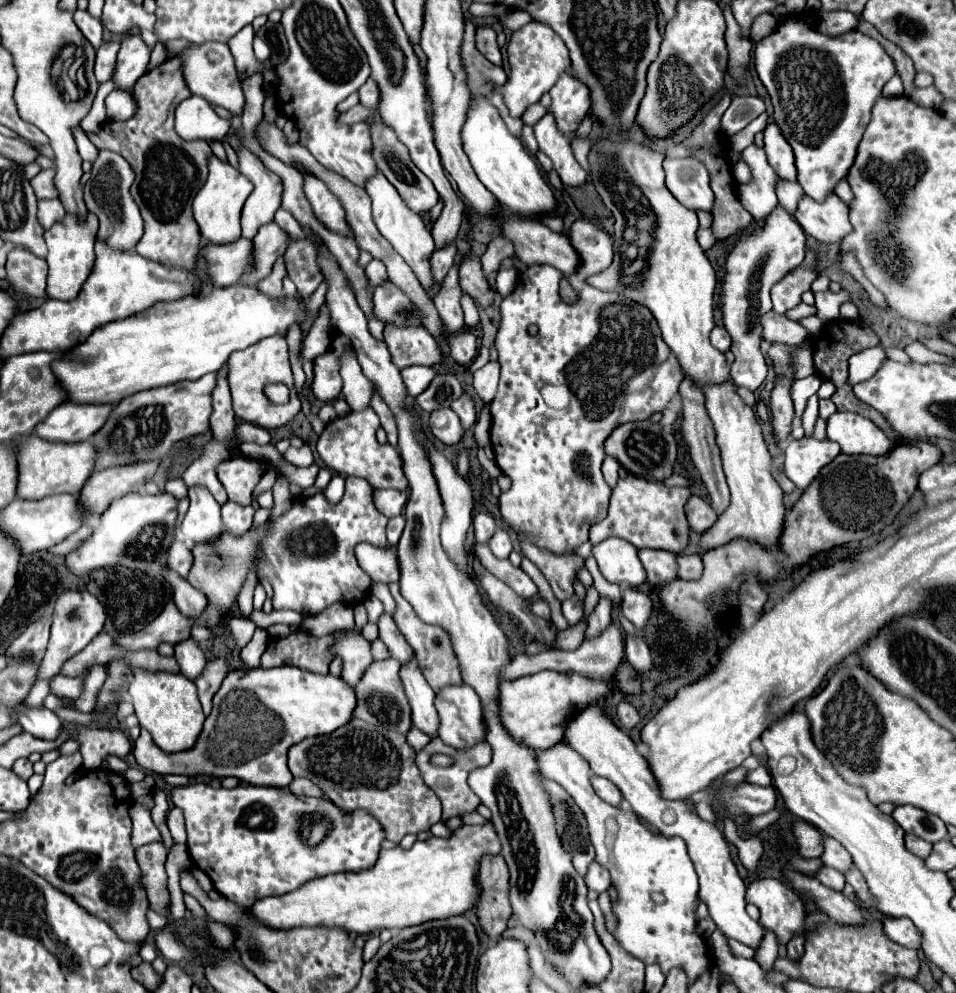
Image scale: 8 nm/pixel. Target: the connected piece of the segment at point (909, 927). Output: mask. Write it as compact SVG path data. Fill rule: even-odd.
M888 917L882 921L882 927L884 927L884 935L886 935L886 927L888 927L888 939L892 939L894 943L900 943L900 945L916 949L916 951L920 949L920 933L916 933L916 927L912 925L912 921Z

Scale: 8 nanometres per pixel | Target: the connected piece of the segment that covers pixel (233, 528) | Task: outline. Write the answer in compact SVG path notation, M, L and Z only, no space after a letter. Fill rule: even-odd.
M228 501L222 507L222 525L234 537L242 537L244 533L250 531L252 517L254 517L254 507L240 507L232 501Z

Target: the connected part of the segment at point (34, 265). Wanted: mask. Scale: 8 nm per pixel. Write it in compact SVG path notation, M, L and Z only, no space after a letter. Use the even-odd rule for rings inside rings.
M12 249L6 261L6 281L18 295L26 297L46 297L46 261L24 251Z

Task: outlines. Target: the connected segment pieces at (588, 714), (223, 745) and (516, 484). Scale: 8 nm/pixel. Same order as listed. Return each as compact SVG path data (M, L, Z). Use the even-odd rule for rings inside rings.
M592 705L592 707L576 713L572 717L572 721L568 721L564 739L570 743L572 749L576 749L590 763L590 769L594 771L594 775L610 779L620 789L620 793L630 803L630 807L636 815L640 815L644 821L648 821L662 835L670 835L670 837L674 835L674 837L682 837L686 841L688 855L690 855L694 869L698 873L698 879L700 879L700 899L706 901L710 917L724 931L726 937L736 939L744 945L750 945L752 949L758 949L758 945L764 937L764 929L760 929L758 921L750 919L750 915L746 913L746 899L744 899L746 885L740 879L740 875L730 859L728 841L724 839L722 831L716 825L700 819L696 813L696 805L690 799L670 801L670 799L662 797L660 785L658 785L648 761L636 751L634 741L626 733L622 733L610 721L610 717L606 717L606 713L602 711L602 705Z
M298 667L274 669L238 669L230 671L214 695L214 707L206 717L204 729L190 751L166 755L156 749L150 733L140 731L132 753L144 771L158 775L216 775L236 777L250 785L288 787L292 773L286 767L286 751L294 743L328 735L340 725L352 721L356 709L356 693L350 683L336 675L318 675Z
M576 219L576 221L572 223L572 227L570 227L568 239L570 239L572 245L576 245L576 253L578 253L578 257L580 257L580 265L578 265L578 269L576 269L572 275L568 275L566 279L570 281L570 285L574 287L574 291L580 295L580 301L578 301L576 305L566 305L566 303L560 299L560 295L558 295L558 283L560 283L560 279L564 279L564 275L562 275L558 269L550 267L550 265L532 265L532 267L528 267L524 273L518 275L518 287L516 287L516 291L514 291L510 297L506 297L506 299L502 301L502 305L500 305L500 327L498 327L498 335L496 335L496 349L498 349L498 361L500 361L500 365L502 365L502 375L500 375L498 393L496 393L496 397L494 397L492 405L490 405L490 415L492 415L490 441L492 441L494 455L496 455L496 463L498 463L500 471L512 479L512 487L510 487L506 493L500 495L500 511L502 511L502 515L504 515L512 525L516 525L520 531L532 535L532 537L528 537L528 539L530 539L534 545L540 545L540 547L552 549L552 553L564 553L564 555L570 555L574 547L578 547L580 543L588 541L588 529L590 529L590 525L596 523L596 521L600 521L600 519L604 517L606 509L608 509L608 497L610 497L612 489L608 487L608 483L604 481L602 471L600 471L602 461L604 461L604 457L606 457L606 455L604 455L604 441L606 441L606 437L608 437L620 423L626 423L626 409L622 409L626 395L648 389L648 387L650 387L650 381L652 381L652 377L654 377L656 367L658 367L660 363L664 363L664 361L670 357L668 347L664 345L664 341L660 341L660 329L658 329L658 325L656 325L656 319L652 317L652 313L648 313L648 309L642 309L642 305L636 305L636 303L622 303L622 301L618 299L616 293L604 293L604 291L598 291L598 289L594 289L594 287L590 287L590 285L584 283L586 277L604 271L604 269L612 263L612 237L610 237L606 231L602 231L602 229L598 229L596 225L592 225L590 221L586 221L586 219ZM530 325L536 325L536 327L538 327L538 335L532 337L532 335L528 333L528 327L530 327ZM544 385L568 387L568 389L570 389L568 407L566 407L566 409L554 409L554 407L550 407L550 405L544 401L542 393L540 393L540 389L542 389Z

